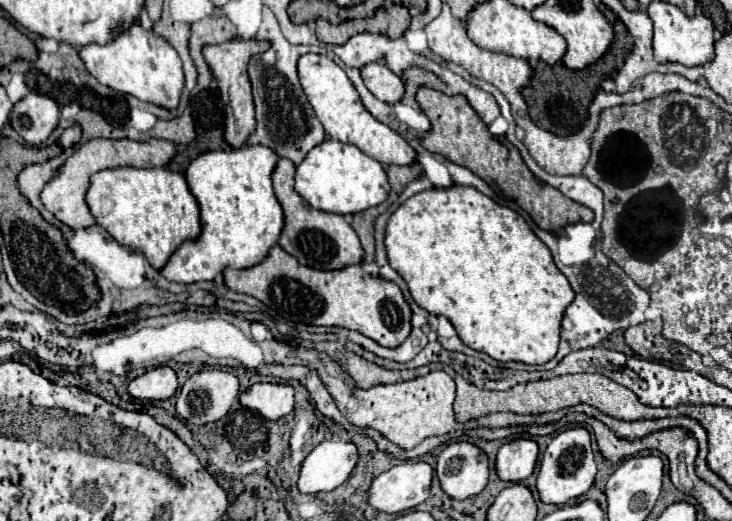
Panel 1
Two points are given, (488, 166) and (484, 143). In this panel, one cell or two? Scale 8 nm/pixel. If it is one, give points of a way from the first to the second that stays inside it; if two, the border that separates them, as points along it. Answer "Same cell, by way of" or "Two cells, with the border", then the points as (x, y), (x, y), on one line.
Same cell, by way of (485, 161)

